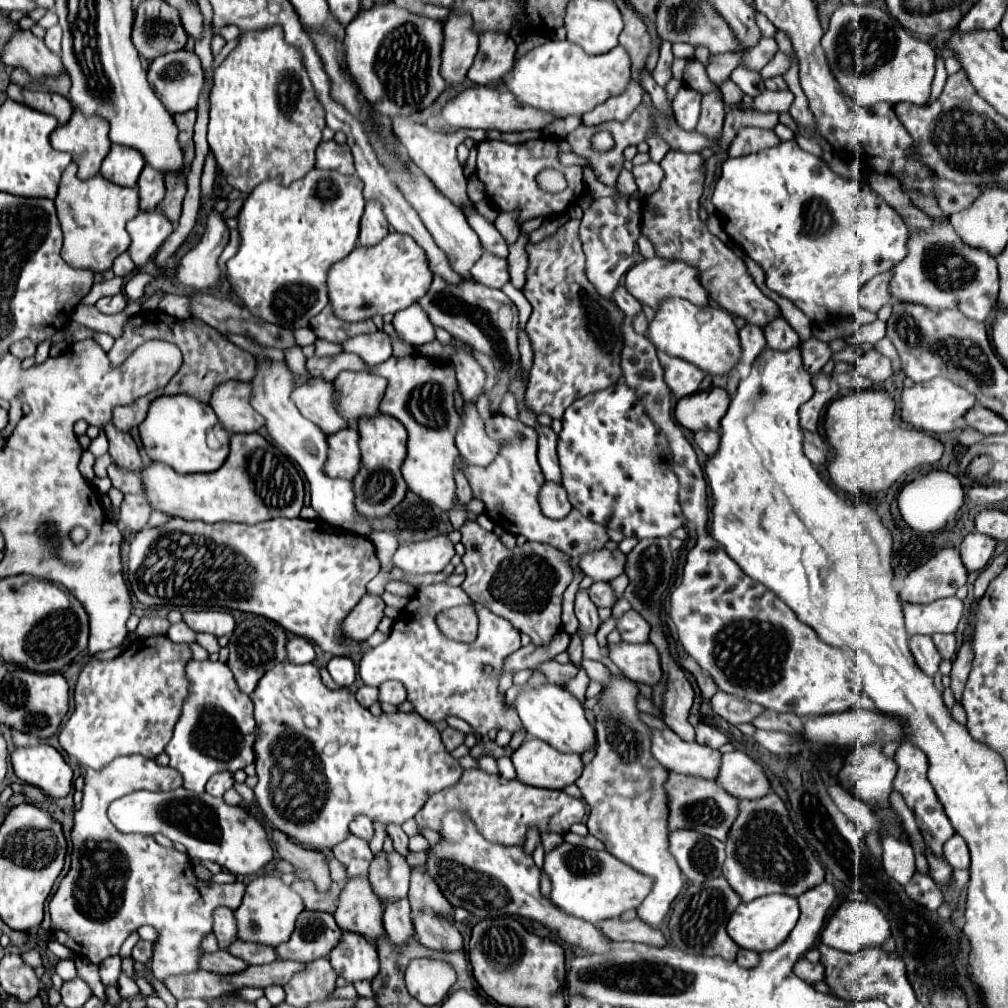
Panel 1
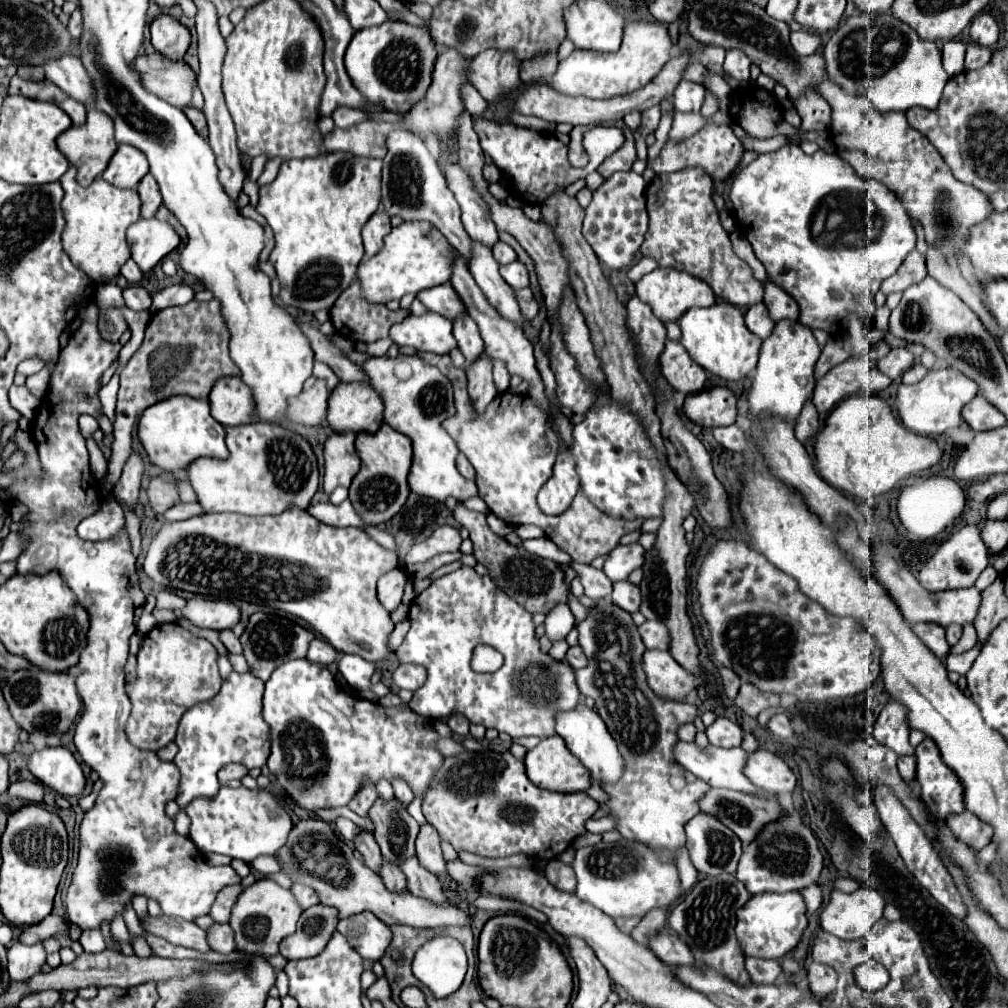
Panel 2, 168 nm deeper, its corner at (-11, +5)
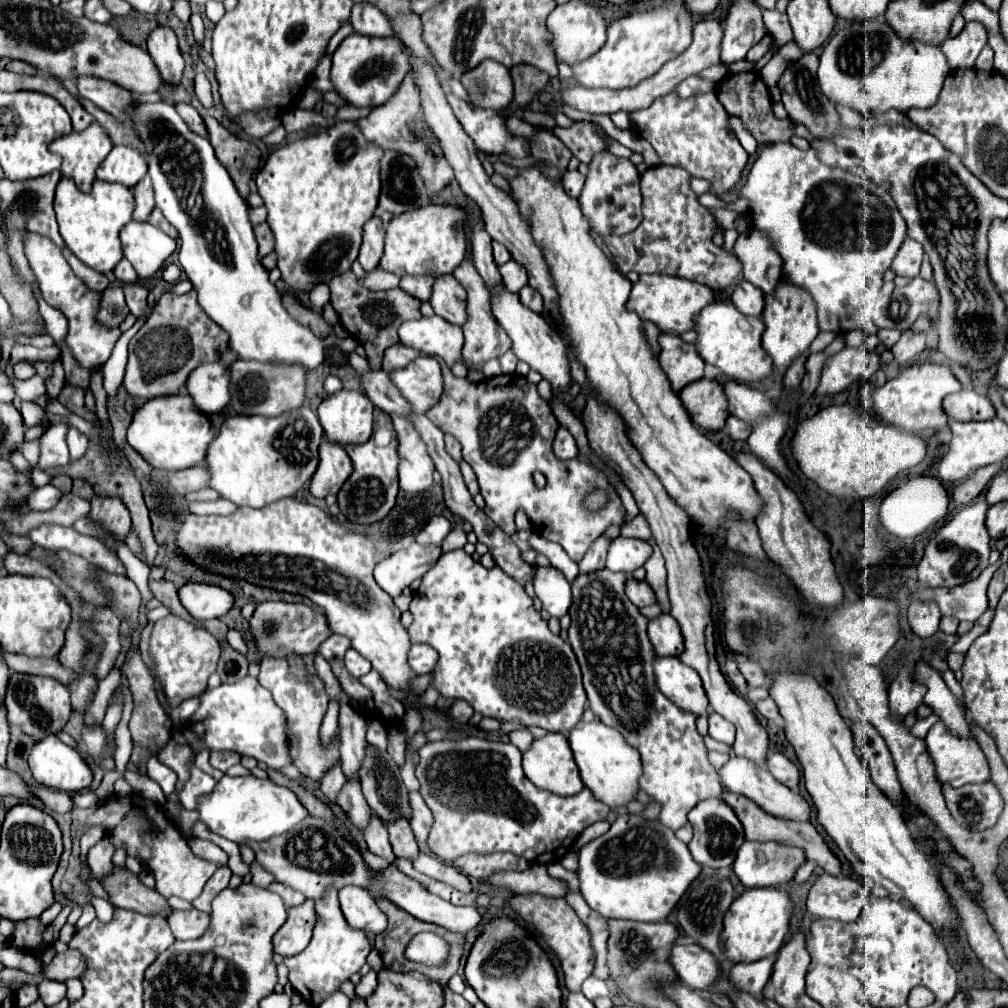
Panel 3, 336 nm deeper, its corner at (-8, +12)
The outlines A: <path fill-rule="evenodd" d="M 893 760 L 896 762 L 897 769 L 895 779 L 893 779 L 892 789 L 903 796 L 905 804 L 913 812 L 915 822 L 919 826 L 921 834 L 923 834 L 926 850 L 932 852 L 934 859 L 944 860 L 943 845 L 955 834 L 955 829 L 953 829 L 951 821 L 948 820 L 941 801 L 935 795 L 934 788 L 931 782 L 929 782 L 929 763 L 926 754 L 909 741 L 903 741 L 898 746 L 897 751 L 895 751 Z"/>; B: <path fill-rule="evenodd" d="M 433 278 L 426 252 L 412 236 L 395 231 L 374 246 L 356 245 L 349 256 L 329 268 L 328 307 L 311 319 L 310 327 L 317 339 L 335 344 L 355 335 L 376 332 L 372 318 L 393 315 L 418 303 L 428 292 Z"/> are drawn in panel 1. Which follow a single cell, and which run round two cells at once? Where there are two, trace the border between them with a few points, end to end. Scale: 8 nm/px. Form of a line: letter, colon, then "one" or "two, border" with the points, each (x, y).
A: one
B: two, border (328, 307), (343, 321), (358, 322), (364, 319), (371, 319)

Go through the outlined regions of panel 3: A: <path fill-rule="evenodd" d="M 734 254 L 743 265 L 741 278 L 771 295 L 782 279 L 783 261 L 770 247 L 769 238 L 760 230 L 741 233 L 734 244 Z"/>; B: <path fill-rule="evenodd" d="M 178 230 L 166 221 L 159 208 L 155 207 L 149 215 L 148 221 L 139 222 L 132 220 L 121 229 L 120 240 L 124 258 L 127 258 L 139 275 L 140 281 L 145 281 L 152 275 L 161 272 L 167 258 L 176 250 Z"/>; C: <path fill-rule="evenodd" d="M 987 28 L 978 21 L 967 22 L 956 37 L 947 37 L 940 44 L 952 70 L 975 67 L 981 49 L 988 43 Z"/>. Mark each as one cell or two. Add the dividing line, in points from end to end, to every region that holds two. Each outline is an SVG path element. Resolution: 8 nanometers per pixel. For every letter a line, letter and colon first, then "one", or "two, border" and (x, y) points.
A: one
B: two, border (148, 222), (159, 226), (175, 239)
C: one

